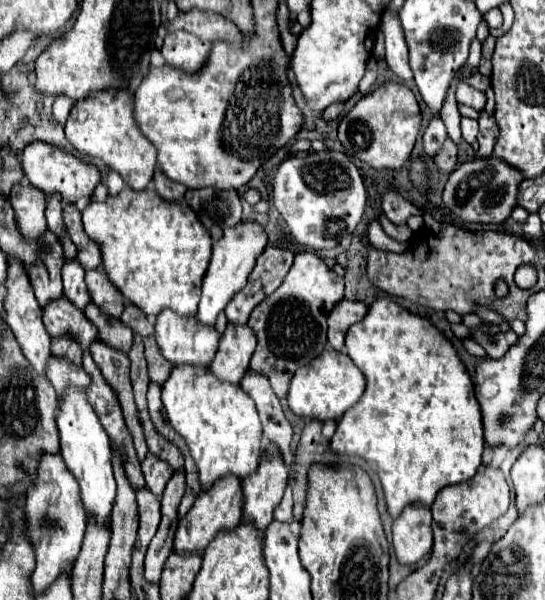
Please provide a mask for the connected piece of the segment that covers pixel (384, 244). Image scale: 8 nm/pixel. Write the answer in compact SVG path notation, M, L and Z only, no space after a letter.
M373 220L370 223L368 238L370 243L373 244L372 246L377 249L394 253L403 253L410 249L408 243L401 243L387 236L378 220Z

